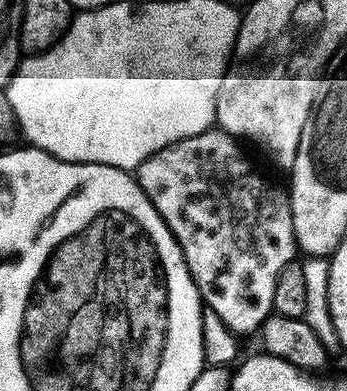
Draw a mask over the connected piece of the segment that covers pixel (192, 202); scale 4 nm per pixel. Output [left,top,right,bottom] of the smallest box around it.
[136,126,296,367]

